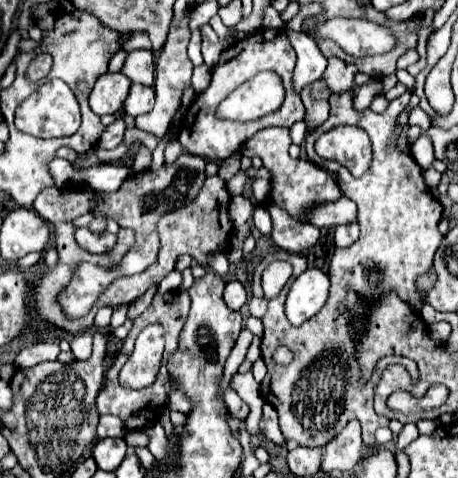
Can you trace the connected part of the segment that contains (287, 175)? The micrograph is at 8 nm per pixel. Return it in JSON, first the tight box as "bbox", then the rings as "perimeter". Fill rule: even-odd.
{"bbox":[245,127,341,220],"perimeter":[[[271,127],[257,132],[247,144],[245,152],[257,154],[263,160],[263,166],[271,170],[271,200],[283,208],[291,218],[299,220],[307,208],[313,204],[323,202],[335,202],[341,198],[341,190],[335,182],[335,178],[321,166],[309,162],[309,160],[293,160],[289,156],[289,146],[292,144],[290,132],[285,127]]]}

